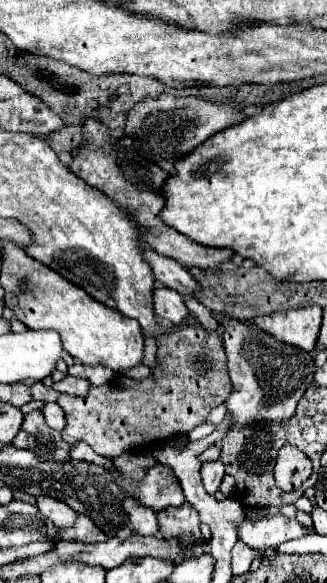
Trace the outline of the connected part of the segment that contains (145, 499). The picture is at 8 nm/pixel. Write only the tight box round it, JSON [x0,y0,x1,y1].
[109,463,185,513]

